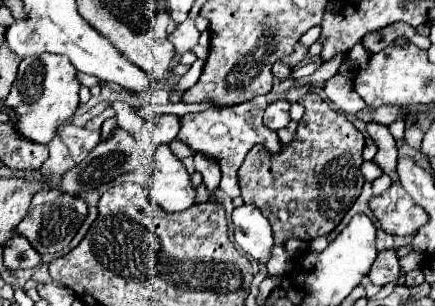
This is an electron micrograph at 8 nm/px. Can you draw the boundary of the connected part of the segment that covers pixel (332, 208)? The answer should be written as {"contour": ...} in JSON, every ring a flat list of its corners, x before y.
{"contour":[[306,93,298,103,304,105,304,117,296,139,274,157,262,145,256,145,238,171,244,203,258,207,270,221,276,245,284,245,292,237,300,241,308,241,308,235,310,239,328,237,364,185,360,171,364,135,318,93]]}

